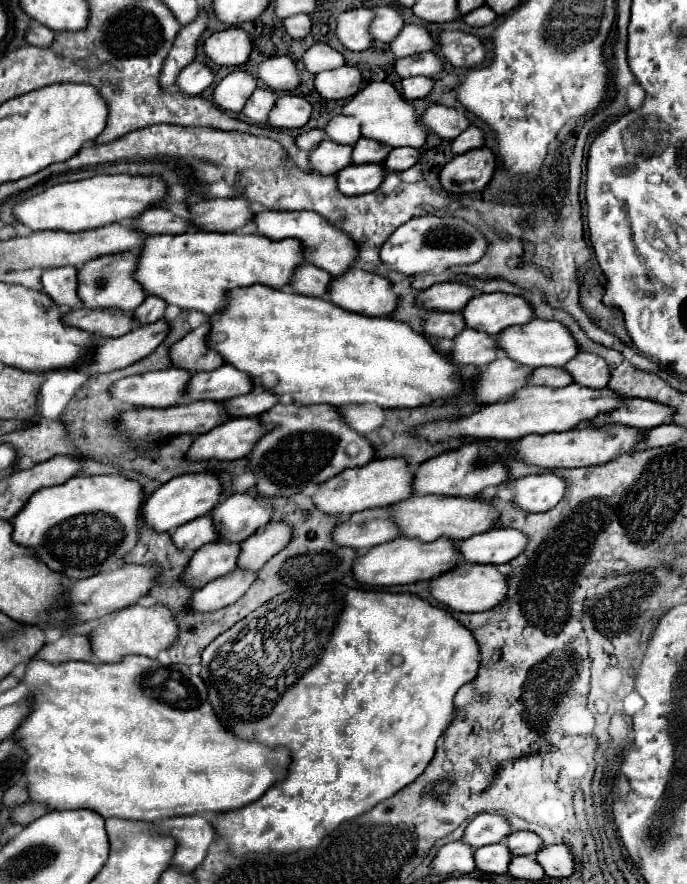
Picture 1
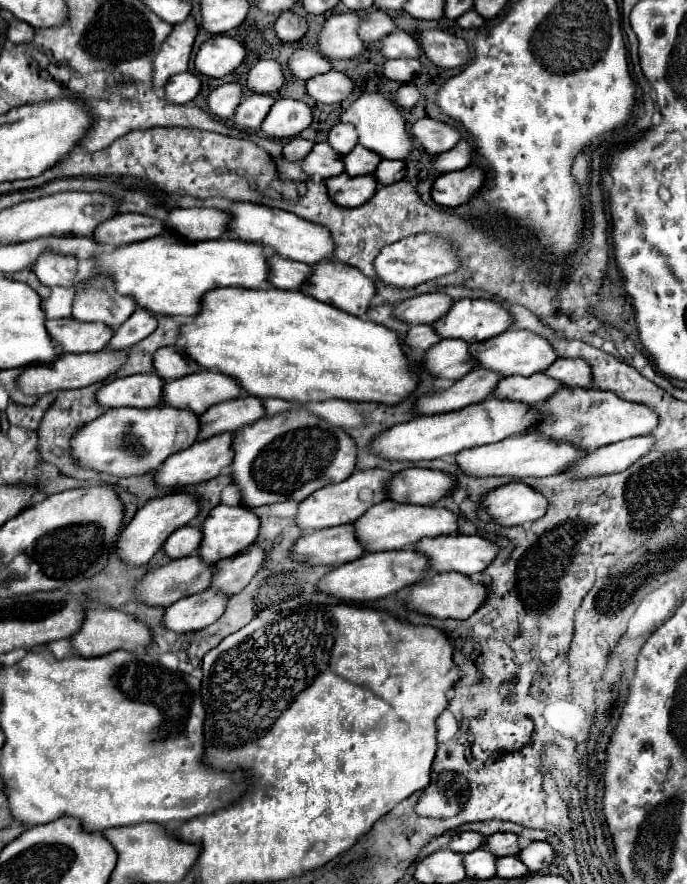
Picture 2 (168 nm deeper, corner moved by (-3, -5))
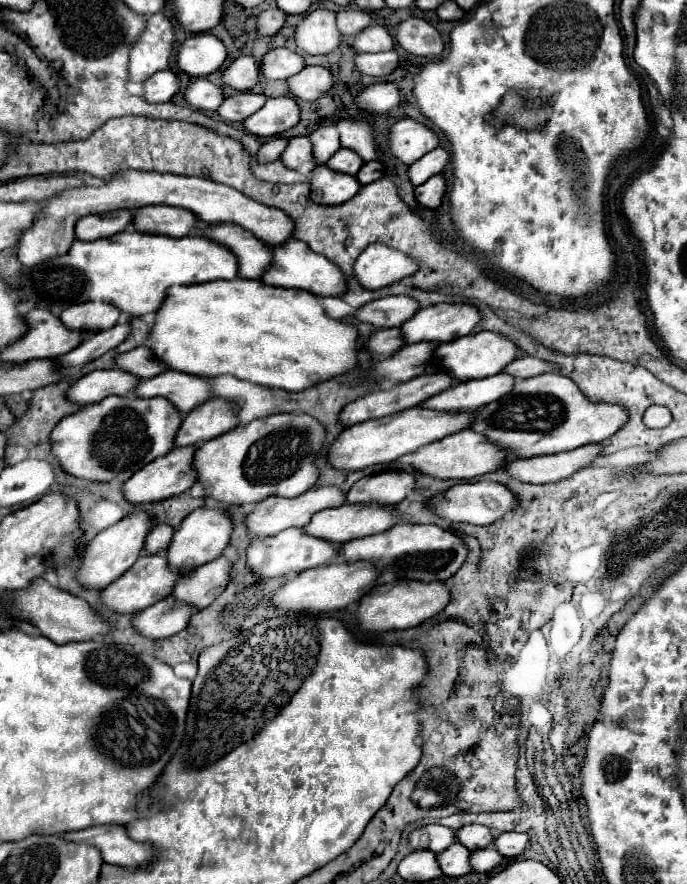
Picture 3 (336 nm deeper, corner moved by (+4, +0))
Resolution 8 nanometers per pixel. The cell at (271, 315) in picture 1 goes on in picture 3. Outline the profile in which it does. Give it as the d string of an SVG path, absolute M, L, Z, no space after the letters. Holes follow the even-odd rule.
M217 280L169 288L149 332L153 354L171 370L213 378L231 374L239 380L289 392L305 390L357 366L357 330L339 320L327 318L317 298L305 290L267 286L261 280Z

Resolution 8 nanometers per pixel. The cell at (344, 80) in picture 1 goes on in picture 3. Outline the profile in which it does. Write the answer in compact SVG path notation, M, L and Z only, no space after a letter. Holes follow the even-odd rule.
M305 66L301 72L287 78L287 86L295 98L311 102L321 98L333 86L333 76L323 66Z

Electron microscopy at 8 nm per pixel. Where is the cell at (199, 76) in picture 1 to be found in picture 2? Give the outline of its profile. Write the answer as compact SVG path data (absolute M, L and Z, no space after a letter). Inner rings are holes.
M184 71L184 73L178 73L174 77L170 77L170 81L166 83L166 99L168 103L190 103L196 99L196 95L200 93L202 89L202 83L198 79L196 73L190 73L190 71Z

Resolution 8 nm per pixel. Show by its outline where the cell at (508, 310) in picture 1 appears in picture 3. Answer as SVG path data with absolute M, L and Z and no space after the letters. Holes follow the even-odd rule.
M437 304L437 306L427 306L415 312L415 316L411 316L411 320L405 320L403 326L399 326L399 330L403 332L403 340L405 344L415 344L415 342L451 342L455 338L467 336L475 330L475 326L479 324L479 312L477 308L469 306L469 304Z

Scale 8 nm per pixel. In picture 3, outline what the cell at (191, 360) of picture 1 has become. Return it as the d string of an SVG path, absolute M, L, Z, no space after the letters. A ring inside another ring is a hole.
M139 346L125 354L117 354L115 364L119 370L123 368L125 372L131 372L139 380L147 380L147 378L153 378L163 372L163 368L155 368L155 366L163 366L163 364L151 356L151 350L147 346Z

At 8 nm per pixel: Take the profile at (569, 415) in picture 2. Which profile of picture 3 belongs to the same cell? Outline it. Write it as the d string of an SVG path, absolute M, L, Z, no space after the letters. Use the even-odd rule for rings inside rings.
M547 372L517 380L507 396L479 408L471 428L475 432L483 432L487 440L495 440L495 444L511 448L515 458L531 458L535 454L557 454L585 444L599 444L625 422L627 412L623 406L589 402L571 378Z

